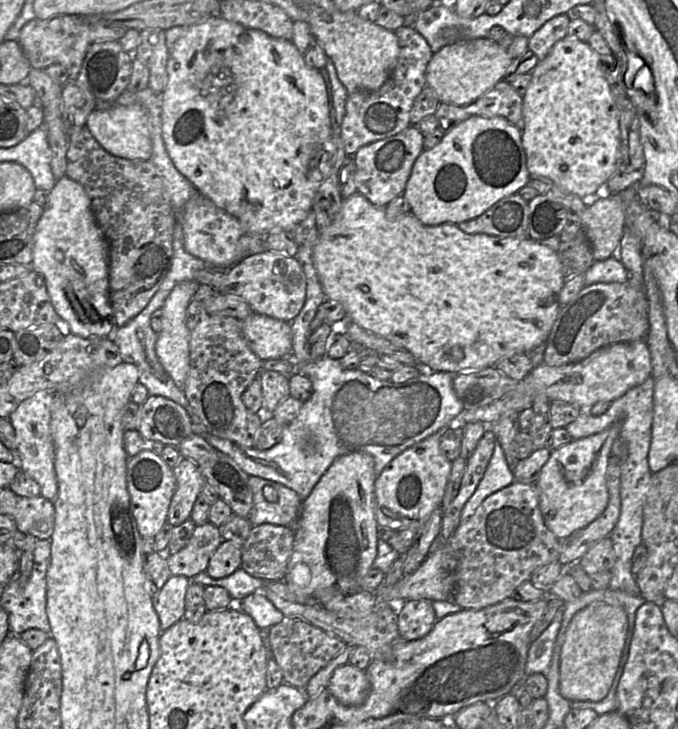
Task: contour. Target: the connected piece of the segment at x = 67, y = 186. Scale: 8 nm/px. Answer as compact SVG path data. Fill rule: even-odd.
M67 176L58 179L49 191L37 223L32 270L43 275L52 305L58 316L69 324L72 334L83 338L107 338L115 325L110 300L108 241L96 221L84 188Z

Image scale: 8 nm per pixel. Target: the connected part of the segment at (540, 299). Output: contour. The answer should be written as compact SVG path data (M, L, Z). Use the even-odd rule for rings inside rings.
M358 192L343 199L336 220L319 234L314 247L313 261L326 299L342 303L348 320L409 351L424 368L423 371L445 371L453 374L494 366L504 357L517 353L529 354L545 343L561 309L558 298L566 280L558 253L530 238L499 237L483 233L469 234L452 223L427 226L422 224L412 212L390 220L386 218L384 208L373 205Z

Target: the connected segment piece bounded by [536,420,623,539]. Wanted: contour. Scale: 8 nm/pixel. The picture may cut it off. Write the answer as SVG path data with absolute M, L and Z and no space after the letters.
M618 420L606 430L570 443L551 452L540 471L536 486L539 508L546 527L558 538L566 539L588 526L606 509L609 502L607 468L612 446L619 437L623 420Z

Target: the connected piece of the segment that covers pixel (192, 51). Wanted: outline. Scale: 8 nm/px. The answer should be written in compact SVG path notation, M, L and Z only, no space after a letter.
M214 14L190 26L169 49L166 73L167 81L162 91L162 137L176 169L197 192L218 208L237 218L246 232L263 235L266 239L268 233L274 228L292 231L312 210L313 198L322 184L320 175L317 172L312 173L313 163L318 168L318 156L323 154L322 152L334 154L328 96L321 71L306 65L304 54L298 51L291 40L271 37L261 30L246 28Z

